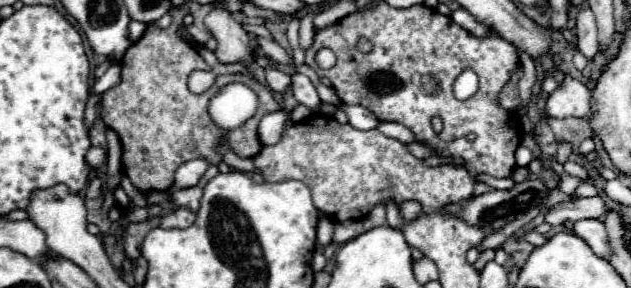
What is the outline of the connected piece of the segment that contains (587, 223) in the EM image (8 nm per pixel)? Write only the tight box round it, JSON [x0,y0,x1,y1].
[574,220,608,258]

